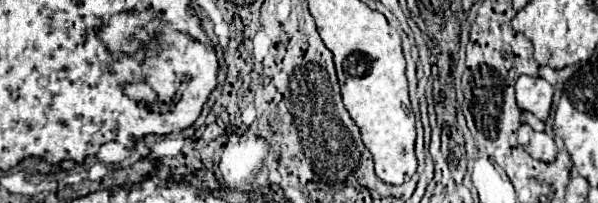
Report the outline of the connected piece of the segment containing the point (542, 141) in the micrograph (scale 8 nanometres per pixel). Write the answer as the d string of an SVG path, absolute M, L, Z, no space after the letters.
M520 125L518 143L526 149L526 153L538 161L554 161L556 159L556 143L546 133L536 133L530 125Z

